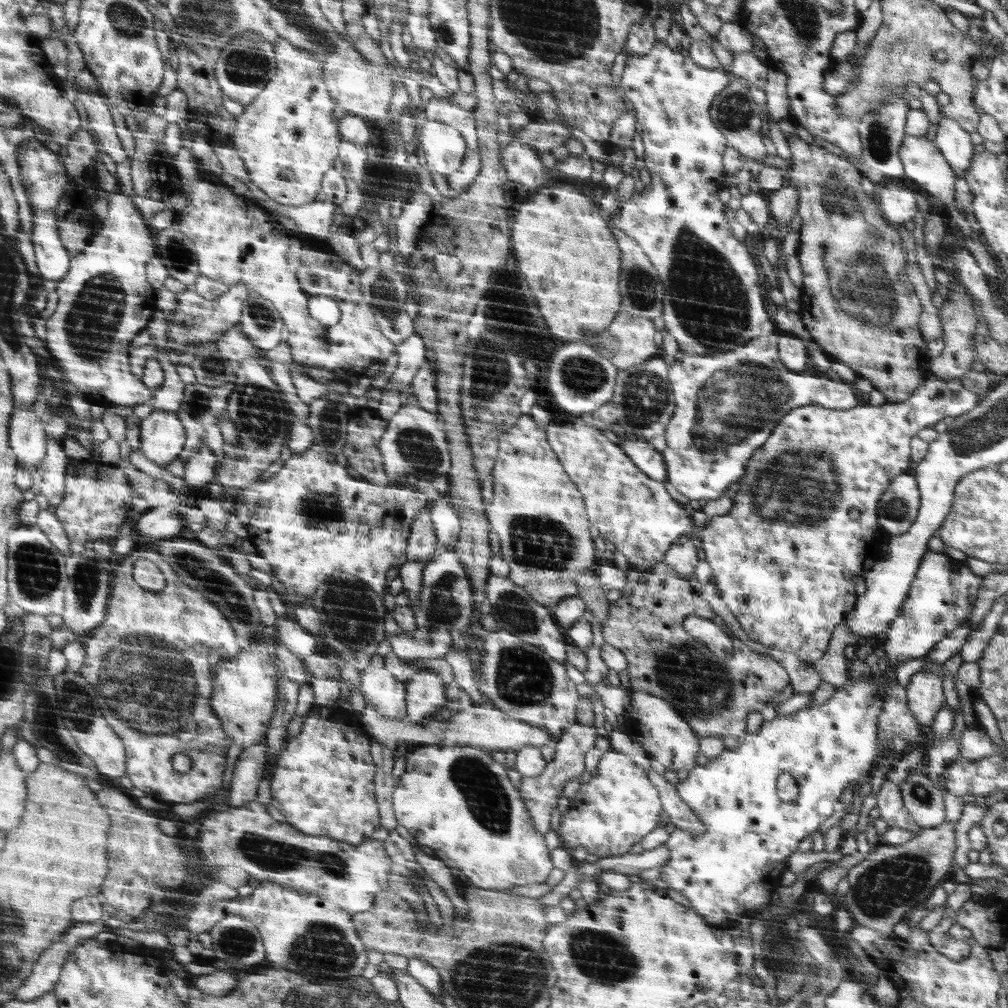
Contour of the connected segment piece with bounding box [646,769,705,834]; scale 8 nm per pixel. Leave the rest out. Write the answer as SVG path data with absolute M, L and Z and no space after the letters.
M652 769L646 770L646 774L658 788L663 810L668 814L670 822L686 832L705 834L705 826L695 812L680 798L676 787L668 783L664 775L660 775Z

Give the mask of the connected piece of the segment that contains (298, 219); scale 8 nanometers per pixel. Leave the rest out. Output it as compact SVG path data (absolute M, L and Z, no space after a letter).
M266 199L260 202L262 208L268 212L279 212L291 218L298 227L298 232L304 236L326 238L330 228L334 224L334 213L338 213L338 205L335 202L314 201L302 206L292 206L277 203L275 200Z

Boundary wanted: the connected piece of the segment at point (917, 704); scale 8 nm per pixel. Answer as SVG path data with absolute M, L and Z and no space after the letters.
M917 672L907 684L909 706L914 720L922 726L930 727L936 714L942 710L945 699L944 682L934 673Z

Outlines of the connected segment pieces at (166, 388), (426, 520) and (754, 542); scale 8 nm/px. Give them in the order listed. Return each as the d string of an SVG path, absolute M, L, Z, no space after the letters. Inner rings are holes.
M168 352L158 353L157 358L160 359L164 370L166 371L165 382L160 390L157 390L150 405L154 410L165 410L179 414L179 410L185 401L185 392L187 383L182 380L177 366L172 362Z
M429 511L422 512L415 518L414 526L409 535L409 562L428 564L436 552L435 528L430 520Z
M930 374L930 381L926 381L926 388L922 388L922 392L914 394L908 400L901 400L896 403L886 401L881 405L873 406L865 402L848 410L824 408L819 404L807 404L807 406L794 408L780 423L777 423L768 440L758 450L754 451L752 458L747 462L744 476L738 481L738 484L742 484L742 486L739 485L738 492L734 494L734 506L728 514L709 518L703 532L699 534L702 550L704 550L706 561L711 566L714 576L713 584L720 591L720 598L728 605L730 612L736 617L742 630L748 634L749 639L761 643L767 648L776 648L776 650L784 650L788 654L797 654L802 661L808 664L814 663L824 655L834 628L844 620L844 616L850 610L854 610L854 606L857 606L854 580L848 580L846 574L865 578L874 563L882 557L883 542L886 544L891 539L890 534L882 530L879 523L878 506L882 494L886 492L892 480L906 473L906 468L910 466L910 440L912 440L912 436L919 434L923 428L942 424L942 420L950 420L950 416L965 415L972 411L982 399L982 396L978 396L974 392L950 391L948 382L950 381L938 379L938 377L934 377L934 374ZM852 506L858 510L856 520L850 518Z

